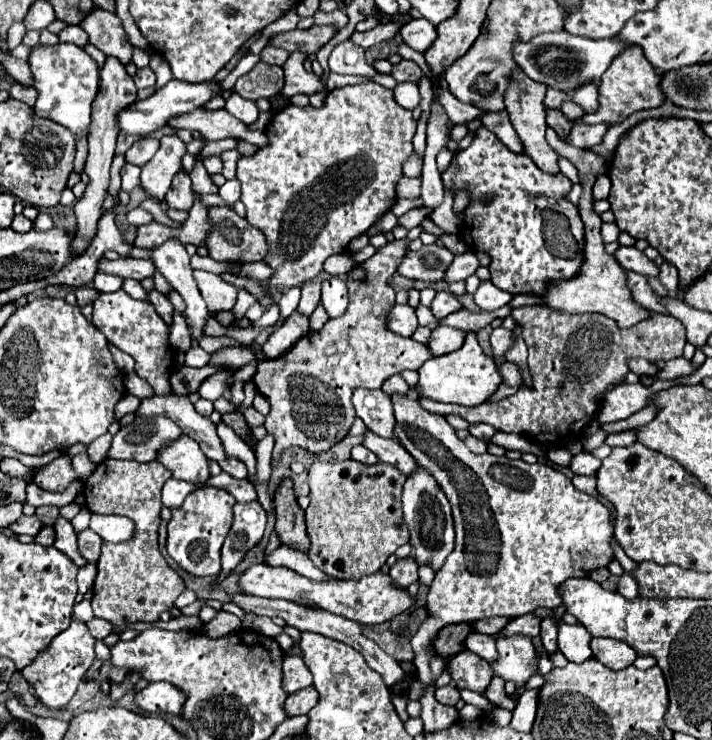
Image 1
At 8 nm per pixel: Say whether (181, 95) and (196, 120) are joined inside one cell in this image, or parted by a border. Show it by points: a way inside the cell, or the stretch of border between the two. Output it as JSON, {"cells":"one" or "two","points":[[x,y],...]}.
{"cells":"two","points":[[169,125],[170,120],[172,118],[177,118],[182,114],[193,112],[198,108],[203,108]]}

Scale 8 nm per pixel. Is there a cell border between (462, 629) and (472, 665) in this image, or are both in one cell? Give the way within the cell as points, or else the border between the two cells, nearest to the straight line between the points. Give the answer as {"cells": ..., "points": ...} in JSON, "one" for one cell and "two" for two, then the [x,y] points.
{"cells":"two","points":[[447,661],[449,661],[449,659],[452,656],[458,654],[458,652],[463,652],[466,649]]}

